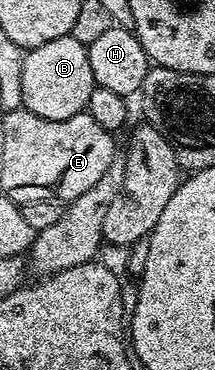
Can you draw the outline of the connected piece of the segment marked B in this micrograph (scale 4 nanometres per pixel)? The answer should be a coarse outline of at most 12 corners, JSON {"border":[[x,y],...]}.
{"border":[[67,36],[25,51],[22,106],[83,113],[95,88],[87,46]]}

